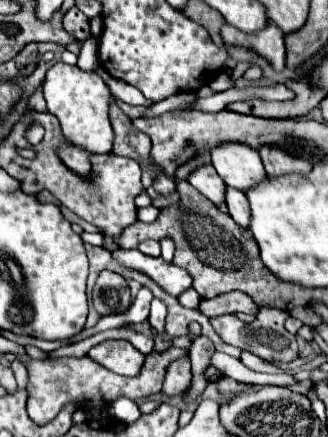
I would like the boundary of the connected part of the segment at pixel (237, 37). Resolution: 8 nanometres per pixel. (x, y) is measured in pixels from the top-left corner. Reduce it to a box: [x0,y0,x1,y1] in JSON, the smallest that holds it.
[221,22,285,70]

